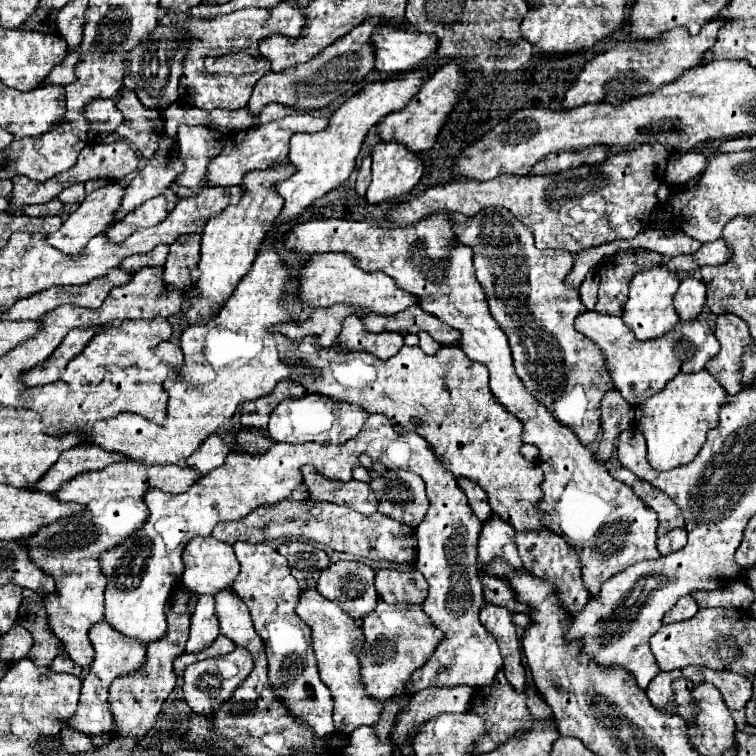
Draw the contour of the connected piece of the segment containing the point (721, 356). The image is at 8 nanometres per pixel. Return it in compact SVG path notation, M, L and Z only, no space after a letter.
M732 313L718 315L714 335L720 341L720 353L706 367L720 379L720 383L732 383L724 385L724 389L728 395L736 395L744 387L740 367L744 349L752 345L752 335L746 321L734 317Z

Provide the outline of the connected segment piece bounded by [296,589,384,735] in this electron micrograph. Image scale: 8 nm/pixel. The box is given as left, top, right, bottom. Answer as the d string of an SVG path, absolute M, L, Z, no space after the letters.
M316 589L302 591L300 605L296 613L302 621L306 621L312 629L312 647L318 659L318 669L322 681L330 687L334 697L334 727L338 735L350 735L360 725L376 725L380 713L384 709L382 701L376 701L366 695L362 677L360 677L360 661L358 655L364 647L364 633L360 625L352 617L348 617L338 605L324 599Z

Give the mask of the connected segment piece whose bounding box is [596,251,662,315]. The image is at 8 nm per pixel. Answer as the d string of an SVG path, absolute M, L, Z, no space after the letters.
M640 251L636 255L616 253L600 271L600 289L596 311L606 315L620 315L628 297L628 283L640 271L660 267L662 255L652 251Z

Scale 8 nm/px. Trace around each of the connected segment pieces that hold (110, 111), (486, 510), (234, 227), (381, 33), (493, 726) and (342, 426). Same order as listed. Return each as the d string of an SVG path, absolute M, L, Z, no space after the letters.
M110 97L110 99L96 99L92 103L88 103L86 107L86 119L90 121L90 129L88 131L88 143L98 144L101 140L114 133L114 129L124 121L122 113L116 107L118 97Z
M464 477L458 479L458 485L464 489L466 497L468 497L468 503L472 507L472 511L476 513L476 517L486 523L490 517L492 517L492 509L488 505L488 497L484 493L484 489L480 489L480 485L476 485L474 481L468 481Z
M278 165L272 169L248 173L242 181L244 195L240 203L230 205L222 213L208 219L202 233L202 251L200 251L200 263L198 263L198 269L200 269L200 277L196 281L198 295L194 297L194 303L190 305L190 309L184 313L184 319L188 323L198 323L200 319L210 317L216 311L216 307L222 307L232 295L232 291L236 289L236 285L240 283L240 279L250 271L256 257L256 249L260 241L264 239L270 223L274 221L272 209L276 209L276 217L278 217L284 205L274 185L280 179L288 179L294 173L292 169L294 169L292 165Z
M396 27L374 29L372 43L374 43L374 51L376 51L376 69L382 73L408 73L408 71L420 67L438 49L438 37L434 33L402 31Z
M500 671L496 675L496 681L492 685L486 687L478 687L474 691L472 697L472 705L468 711L478 713L484 721L486 721L486 735L476 743L476 753L490 753L494 749L498 749L500 745L504 745L510 737L514 737L514 733L530 729L534 723L534 717L530 715L530 709L526 705L526 691L516 691L508 679L504 677L504 671Z
M306 393L300 399L282 401L270 415L268 431L274 441L340 445L340 443L346 443L348 439L356 437L356 433L362 429L366 419L368 419L368 413L358 405L348 405L342 401L332 401L322 395Z

